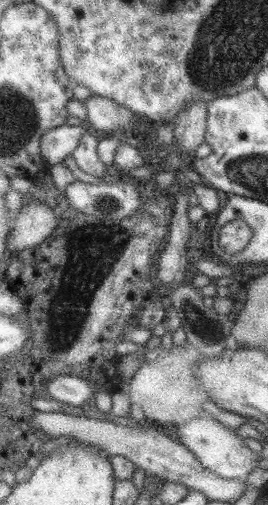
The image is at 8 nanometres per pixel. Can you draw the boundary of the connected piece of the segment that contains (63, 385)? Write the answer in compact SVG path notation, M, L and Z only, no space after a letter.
M69 374L54 376L43 386L45 393L51 399L74 407L86 408L88 399L95 394L84 379Z

